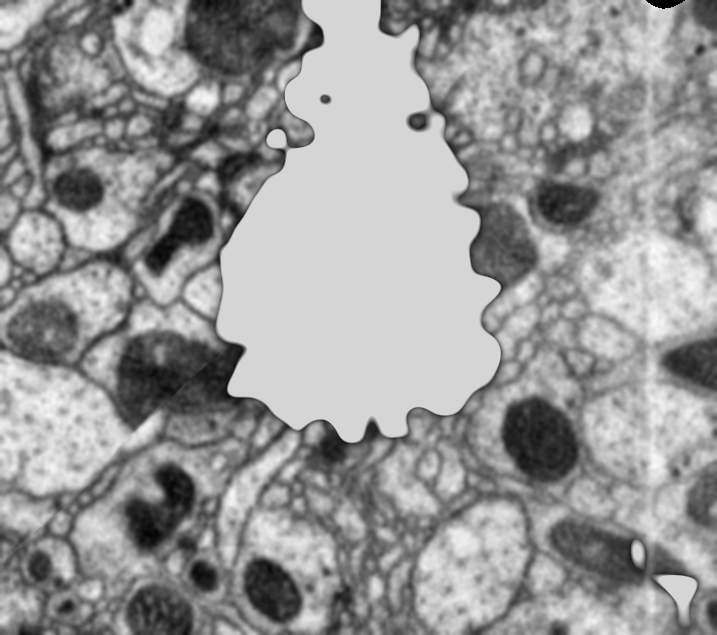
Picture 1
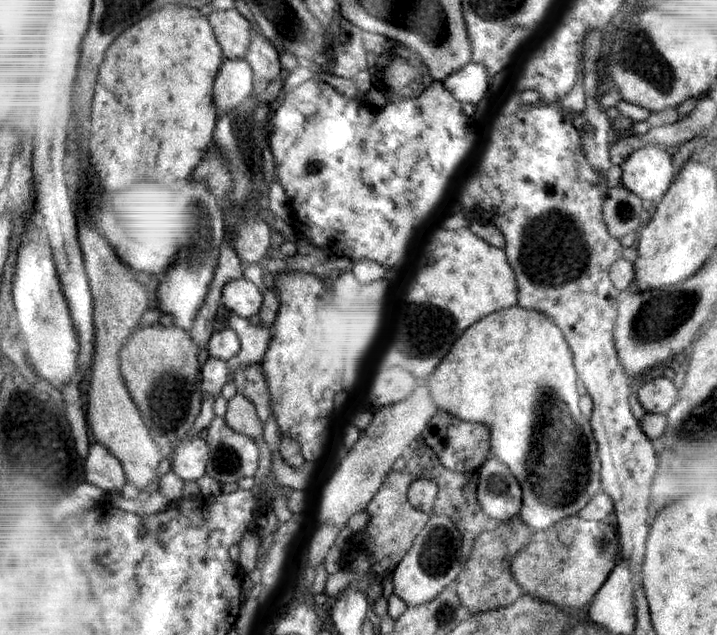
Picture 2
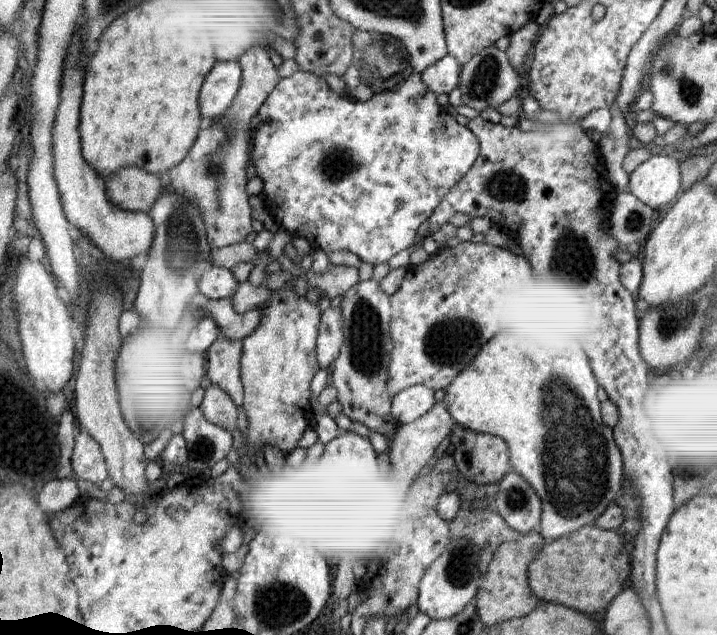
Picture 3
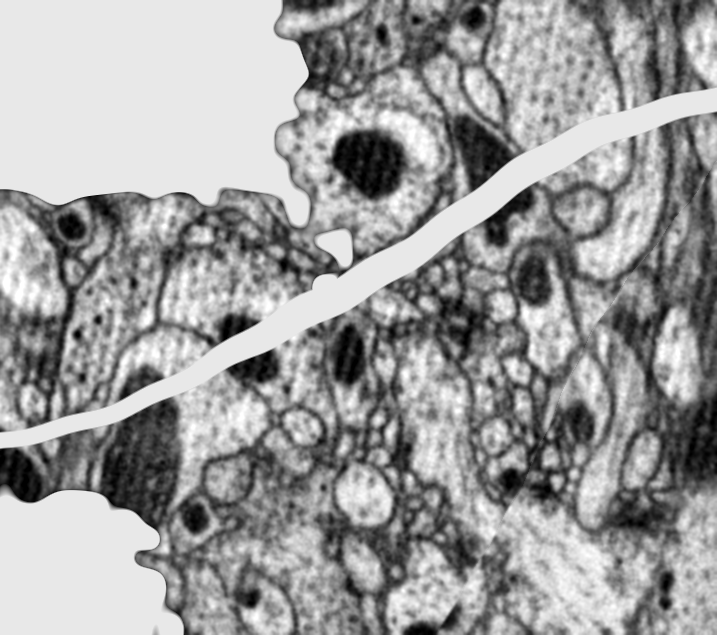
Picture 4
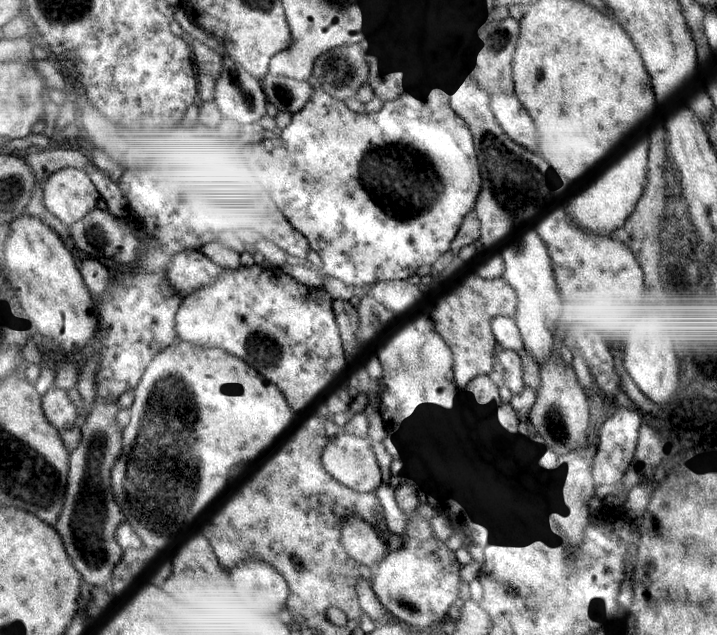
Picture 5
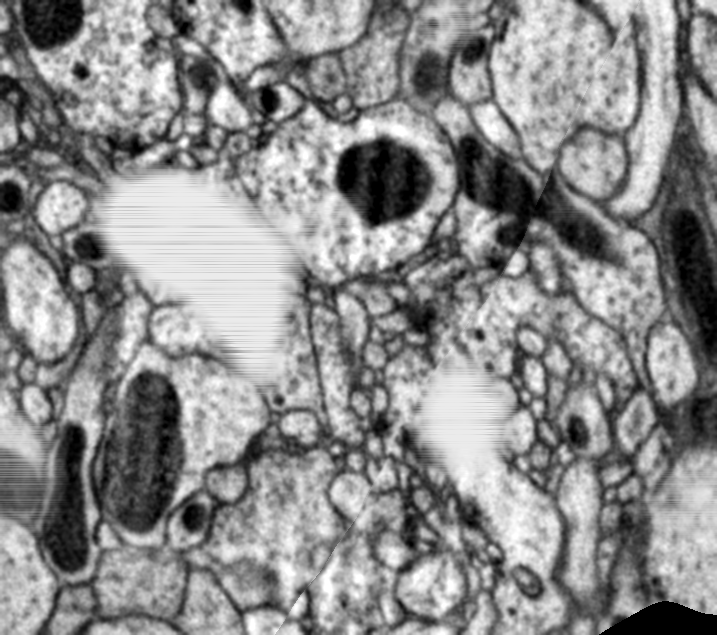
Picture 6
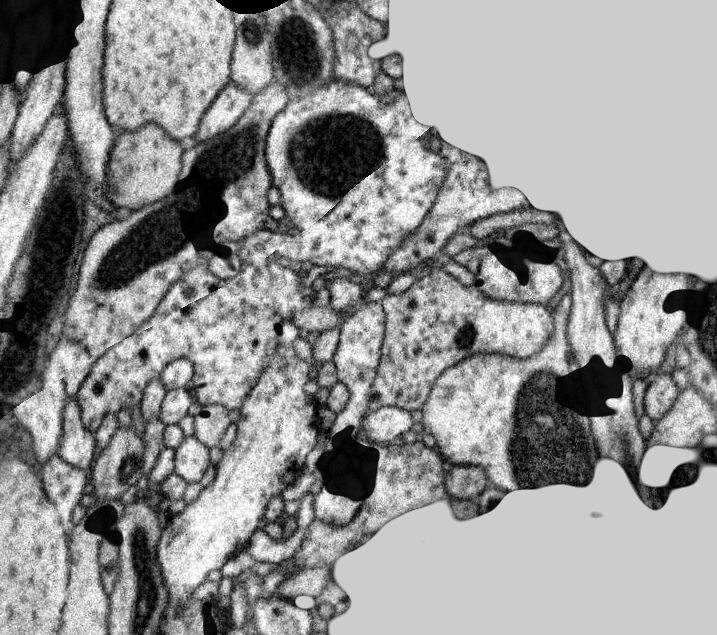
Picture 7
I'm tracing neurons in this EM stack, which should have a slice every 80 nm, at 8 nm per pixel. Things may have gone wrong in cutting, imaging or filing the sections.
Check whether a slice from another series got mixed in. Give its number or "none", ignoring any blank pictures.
1

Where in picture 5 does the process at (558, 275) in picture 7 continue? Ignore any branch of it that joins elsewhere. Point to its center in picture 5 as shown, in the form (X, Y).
(192, 270)

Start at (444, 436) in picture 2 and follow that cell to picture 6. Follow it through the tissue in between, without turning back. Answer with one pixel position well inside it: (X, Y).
(228, 484)

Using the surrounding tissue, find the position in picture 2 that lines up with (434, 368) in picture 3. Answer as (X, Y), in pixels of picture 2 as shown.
(409, 355)

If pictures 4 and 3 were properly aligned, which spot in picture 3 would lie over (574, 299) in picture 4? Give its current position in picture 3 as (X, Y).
(141, 272)

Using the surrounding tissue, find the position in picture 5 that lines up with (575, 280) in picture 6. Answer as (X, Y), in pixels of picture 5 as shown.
(555, 282)

